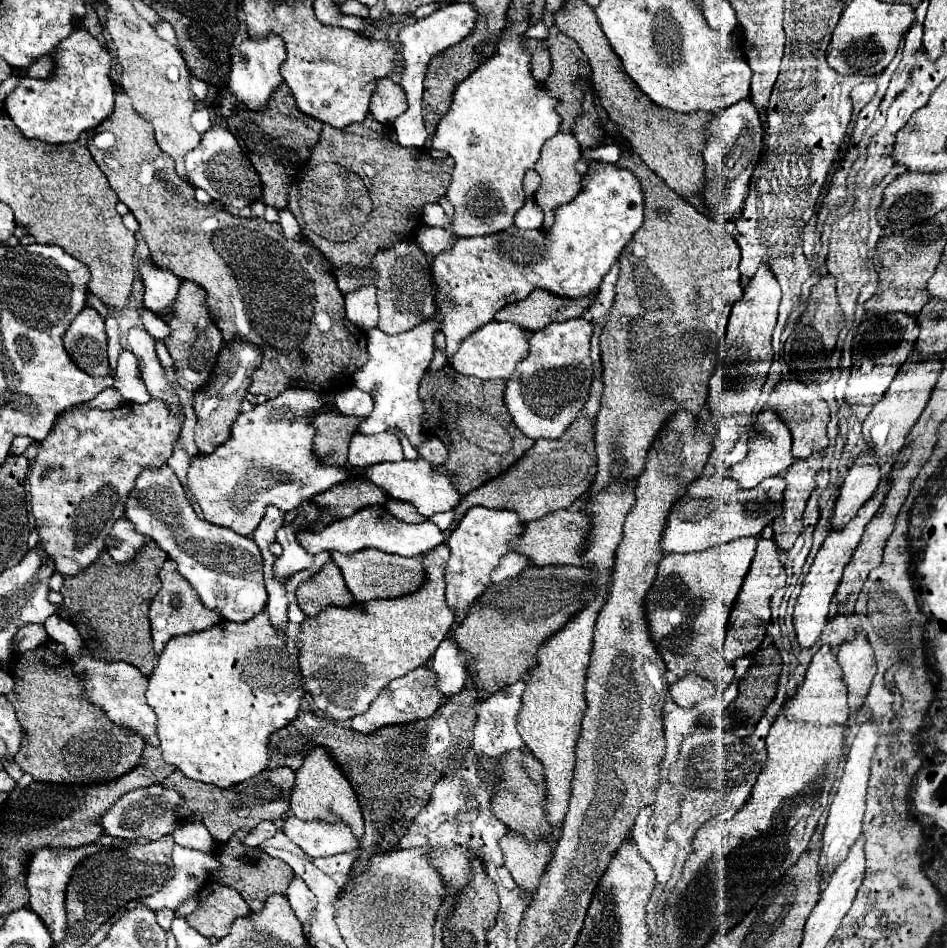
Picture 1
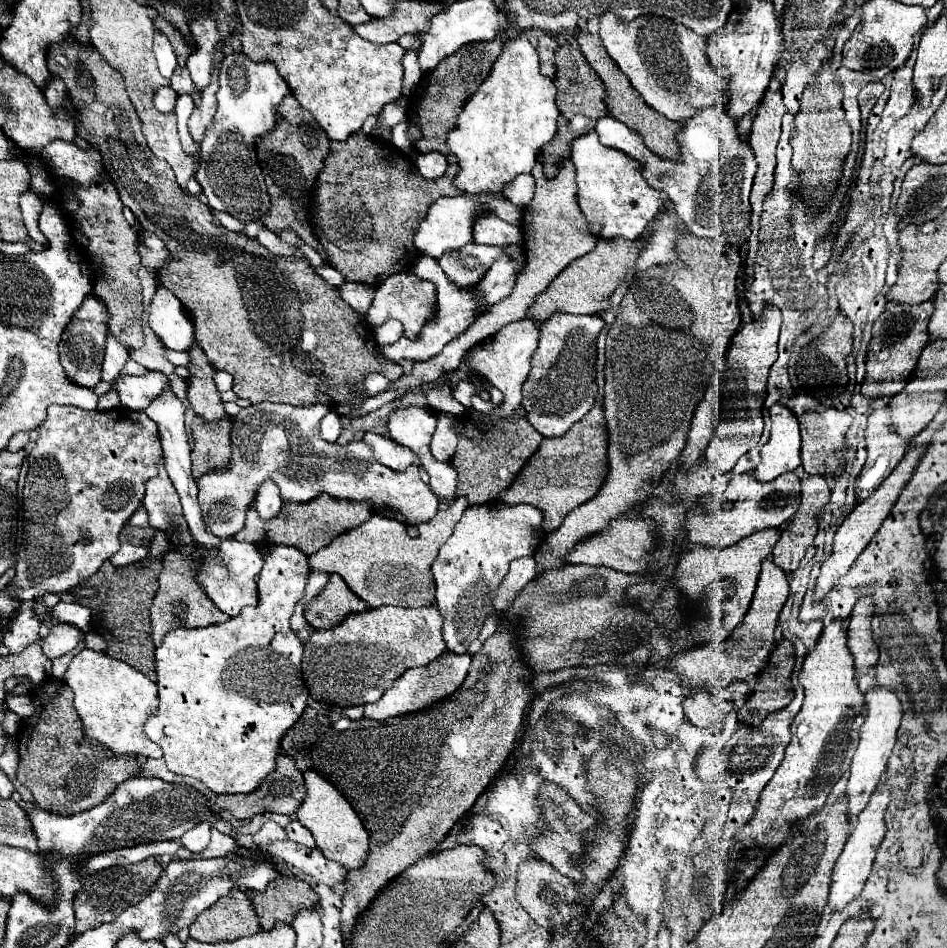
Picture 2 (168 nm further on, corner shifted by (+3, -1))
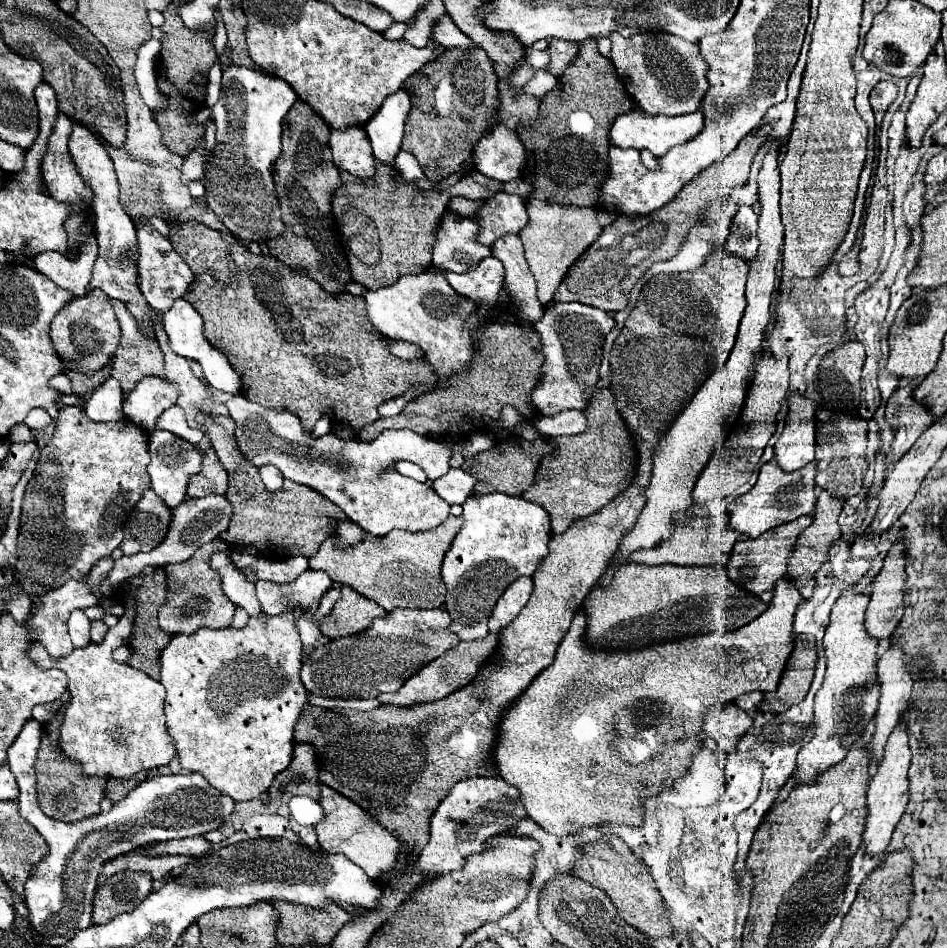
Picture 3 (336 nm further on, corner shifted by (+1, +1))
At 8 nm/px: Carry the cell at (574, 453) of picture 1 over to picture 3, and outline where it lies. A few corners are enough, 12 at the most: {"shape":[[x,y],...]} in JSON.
{"shape":[[607,387],[555,437],[523,499],[553,533],[631,483],[637,455]]}

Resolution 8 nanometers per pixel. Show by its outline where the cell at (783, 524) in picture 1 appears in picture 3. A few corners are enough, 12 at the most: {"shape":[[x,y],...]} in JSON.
{"shape":[[819,493],[813,523],[799,533],[789,581],[809,599],[813,575],[841,537],[841,501]]}

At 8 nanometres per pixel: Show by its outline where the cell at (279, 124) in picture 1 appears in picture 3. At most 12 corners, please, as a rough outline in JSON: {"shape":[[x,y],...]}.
{"shape":[[297,99],[273,163],[273,257],[325,291],[351,281],[331,215],[327,123]]}

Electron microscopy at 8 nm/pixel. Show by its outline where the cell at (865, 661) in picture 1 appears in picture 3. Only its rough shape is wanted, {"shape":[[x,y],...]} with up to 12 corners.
{"shape":[[895,543],[871,583],[869,637],[889,637],[903,617],[905,547]]}

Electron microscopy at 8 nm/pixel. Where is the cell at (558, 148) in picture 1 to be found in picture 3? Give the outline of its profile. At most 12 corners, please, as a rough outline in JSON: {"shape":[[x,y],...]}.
{"shape":[[529,199],[521,233],[539,303],[599,237],[593,207]]}

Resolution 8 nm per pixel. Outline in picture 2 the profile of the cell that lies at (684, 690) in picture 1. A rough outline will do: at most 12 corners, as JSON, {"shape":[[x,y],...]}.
{"shape":[[707,691],[683,699],[687,719],[697,727],[723,729],[731,703]]}

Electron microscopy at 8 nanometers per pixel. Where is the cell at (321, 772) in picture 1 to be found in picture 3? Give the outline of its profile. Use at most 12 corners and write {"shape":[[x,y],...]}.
{"shape":[[327,785],[315,825],[327,853],[343,853],[371,879],[401,843]]}

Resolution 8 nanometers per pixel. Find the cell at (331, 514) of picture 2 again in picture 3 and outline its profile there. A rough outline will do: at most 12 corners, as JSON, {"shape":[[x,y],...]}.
{"shape":[[195,417],[229,473],[229,545],[313,557],[347,515],[285,481],[269,493],[235,421]]}

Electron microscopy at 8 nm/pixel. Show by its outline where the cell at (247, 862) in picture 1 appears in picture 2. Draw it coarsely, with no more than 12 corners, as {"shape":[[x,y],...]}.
{"shape":[[285,875],[247,899],[265,931],[319,905],[305,881]]}

